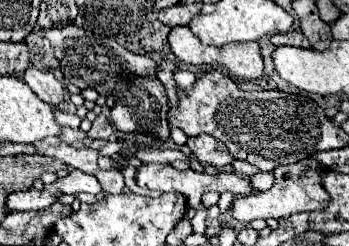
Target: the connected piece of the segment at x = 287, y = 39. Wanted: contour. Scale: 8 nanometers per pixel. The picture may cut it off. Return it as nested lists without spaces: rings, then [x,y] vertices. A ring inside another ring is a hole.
[[[287,32],[287,34],[275,34],[271,36],[271,44],[275,46],[301,46],[301,48],[311,48],[303,32]]]

